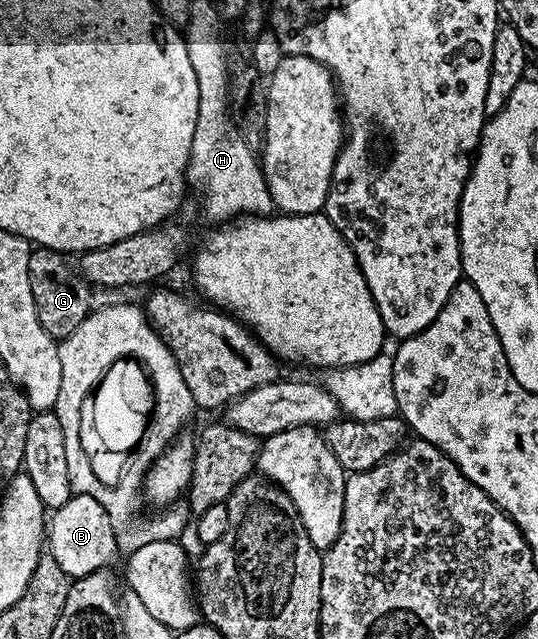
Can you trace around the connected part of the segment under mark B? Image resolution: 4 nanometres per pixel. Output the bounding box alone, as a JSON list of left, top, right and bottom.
[49,493,117,580]

